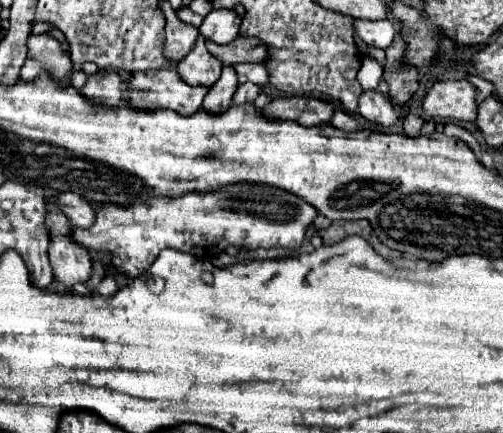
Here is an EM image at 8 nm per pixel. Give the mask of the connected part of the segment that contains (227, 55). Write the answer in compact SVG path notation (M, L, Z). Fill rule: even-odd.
M237 36L231 44L213 44L207 40L209 52L221 60L225 66L233 66L239 62L261 62L267 56L267 48L257 38L243 38Z

